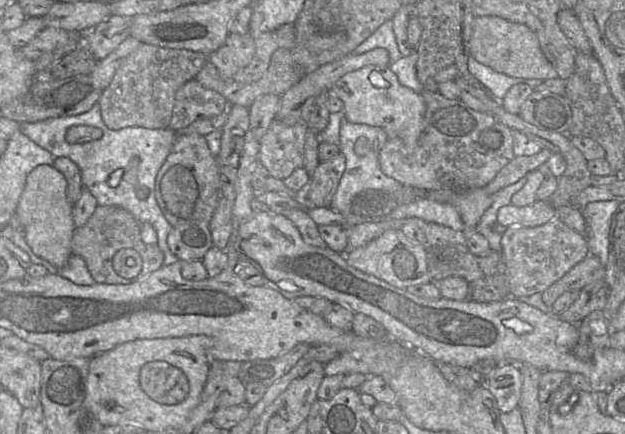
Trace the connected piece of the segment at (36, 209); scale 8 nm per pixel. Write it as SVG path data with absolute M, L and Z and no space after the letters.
M39 165L28 174L16 209L24 237L32 252L57 269L63 268L73 255L71 250L71 239L75 229L72 219L73 206L67 201L66 189L66 178L54 165Z

